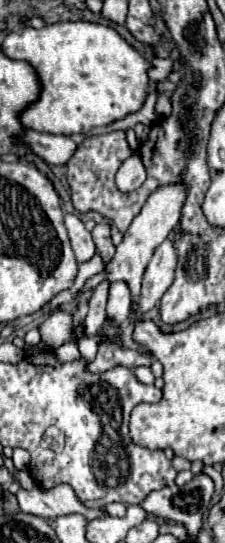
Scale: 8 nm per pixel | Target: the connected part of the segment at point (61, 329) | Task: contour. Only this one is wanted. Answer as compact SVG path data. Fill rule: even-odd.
M56 312L40 326L42 340L50 348L56 348L72 338L80 338L80 330L82 330L82 326L72 332L72 314L70 312Z

